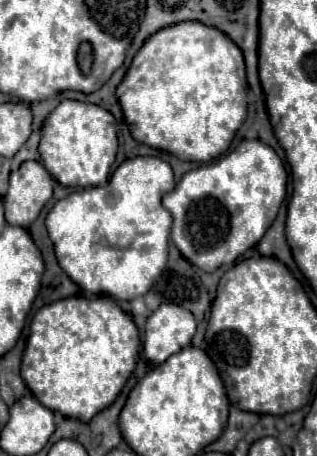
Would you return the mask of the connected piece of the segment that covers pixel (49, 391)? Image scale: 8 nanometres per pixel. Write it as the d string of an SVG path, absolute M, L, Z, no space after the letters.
M78 295L60 299L52 305L38 309L38 313L32 317L30 329L32 333L28 337L28 345L22 357L22 379L44 407L60 411L64 417L88 423L96 413L114 403L136 367L140 347L138 329L132 317L128 317L110 297L86 299Z

